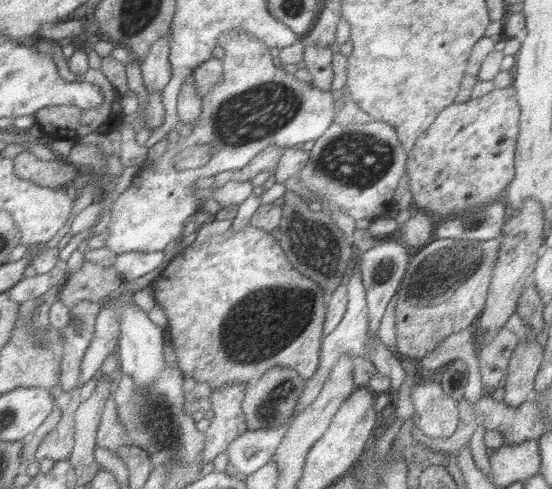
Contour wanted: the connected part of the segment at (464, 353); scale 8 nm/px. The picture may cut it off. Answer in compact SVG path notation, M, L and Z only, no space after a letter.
M474 324L468 326L468 328L462 328L458 334L452 334L448 336L434 352L426 354L422 360L418 360L420 364L420 370L426 374L434 372L436 368L440 366L448 366L452 364L454 360L462 360L468 370L470 370L470 376L468 376L468 384L464 388L464 400L478 400L482 398L482 376L480 376L480 364L478 364L478 350L476 350L476 342L474 342Z

